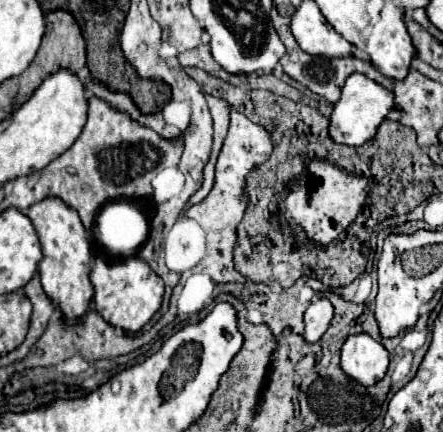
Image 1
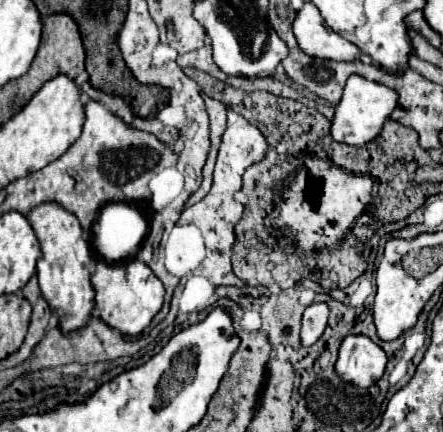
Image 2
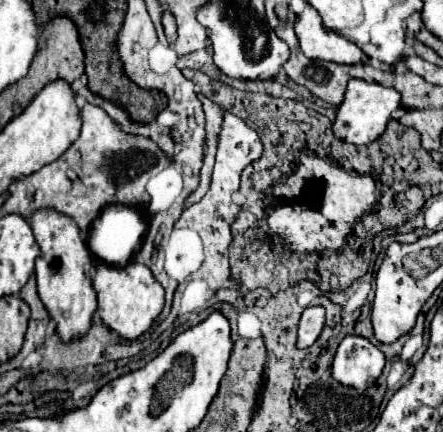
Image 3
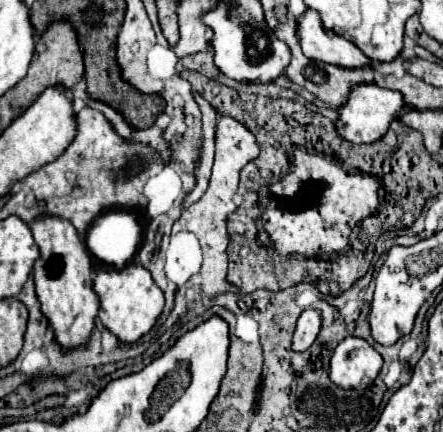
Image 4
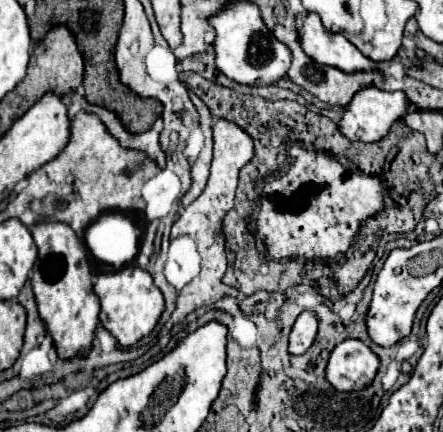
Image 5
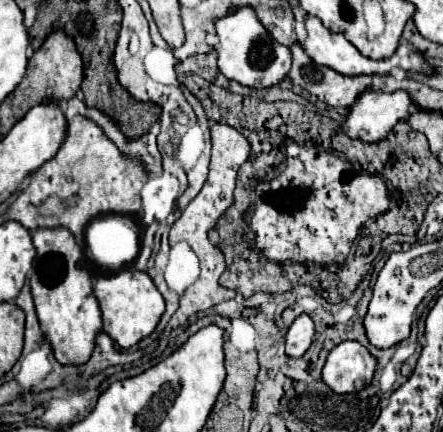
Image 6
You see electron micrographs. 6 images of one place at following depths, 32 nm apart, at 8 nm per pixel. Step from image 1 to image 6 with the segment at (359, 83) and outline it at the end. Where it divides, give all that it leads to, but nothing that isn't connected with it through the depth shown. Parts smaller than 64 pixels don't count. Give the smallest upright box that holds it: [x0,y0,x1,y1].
[342,90,414,142]

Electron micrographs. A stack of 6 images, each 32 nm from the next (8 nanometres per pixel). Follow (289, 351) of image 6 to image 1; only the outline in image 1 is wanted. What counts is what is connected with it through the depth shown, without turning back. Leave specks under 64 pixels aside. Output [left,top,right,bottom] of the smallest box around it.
[304,298,332,344]

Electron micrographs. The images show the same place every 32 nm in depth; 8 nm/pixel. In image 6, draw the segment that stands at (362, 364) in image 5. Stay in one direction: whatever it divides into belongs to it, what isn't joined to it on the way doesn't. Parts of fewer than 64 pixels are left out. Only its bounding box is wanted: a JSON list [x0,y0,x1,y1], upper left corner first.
[322,340,376,394]

